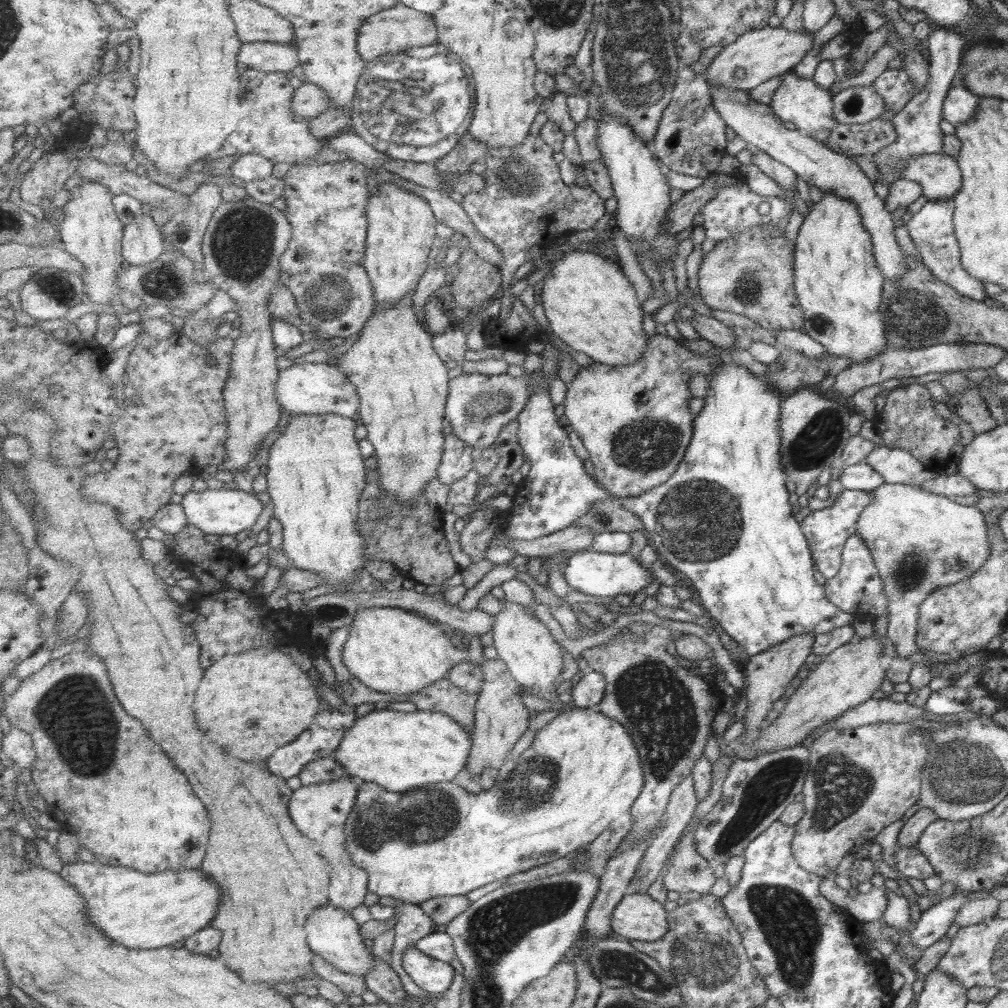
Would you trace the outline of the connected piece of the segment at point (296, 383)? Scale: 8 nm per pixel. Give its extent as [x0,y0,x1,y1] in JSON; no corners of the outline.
[277,362,362,418]

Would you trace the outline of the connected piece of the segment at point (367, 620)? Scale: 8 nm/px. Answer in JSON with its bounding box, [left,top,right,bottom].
[343,607,489,696]

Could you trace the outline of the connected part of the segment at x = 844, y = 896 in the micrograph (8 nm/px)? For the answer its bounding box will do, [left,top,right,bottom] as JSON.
[820,875,888,922]

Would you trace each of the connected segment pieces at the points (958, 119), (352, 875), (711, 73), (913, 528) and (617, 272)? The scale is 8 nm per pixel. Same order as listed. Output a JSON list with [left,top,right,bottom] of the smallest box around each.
[[942,86,981,126],[290,778,371,912],[701,25,814,91],[856,482,991,660],[542,248,654,363]]

